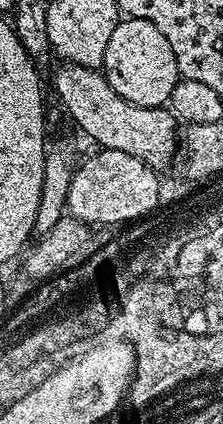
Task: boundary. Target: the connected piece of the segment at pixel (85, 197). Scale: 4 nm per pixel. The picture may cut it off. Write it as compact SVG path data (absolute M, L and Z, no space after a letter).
M116 150L94 151L92 158L87 158L75 167L75 174L69 184L66 213L83 221L92 228L98 226L115 226L121 224L135 224L154 208L159 202L159 178L152 167L145 165L137 156L129 156L129 152L117 152Z

